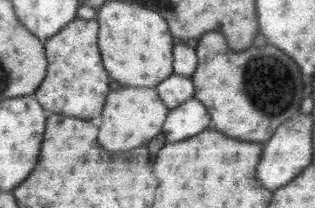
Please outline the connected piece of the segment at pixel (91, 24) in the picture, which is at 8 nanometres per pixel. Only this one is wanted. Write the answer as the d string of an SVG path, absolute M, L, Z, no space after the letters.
M75 19L64 26L57 34L44 42L45 57L49 61L43 82L35 96L41 107L55 114L67 114L77 118L101 116L105 98L110 93L109 72L105 70L98 47L98 22L96 19Z

